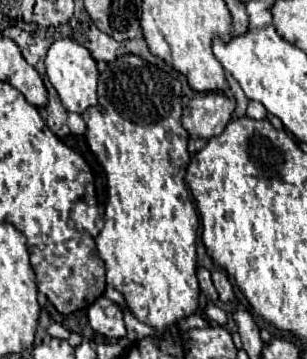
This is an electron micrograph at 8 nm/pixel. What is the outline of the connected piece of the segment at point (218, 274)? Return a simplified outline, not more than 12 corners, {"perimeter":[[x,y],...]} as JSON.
{"perimeter":[[212,271],[220,301],[234,299],[234,289],[224,271]]}

